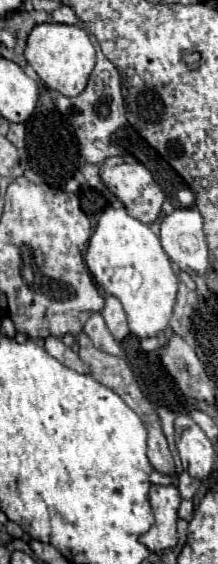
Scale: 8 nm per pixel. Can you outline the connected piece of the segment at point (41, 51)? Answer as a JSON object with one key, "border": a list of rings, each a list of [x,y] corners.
{"border":[[[56,22],[38,24],[30,32],[24,56],[26,56],[28,64],[36,70],[40,80],[50,90],[56,90],[64,96],[78,96],[86,88],[88,76],[92,74],[94,64],[96,64],[96,50],[94,50],[86,30],[80,26],[56,24]]]}

